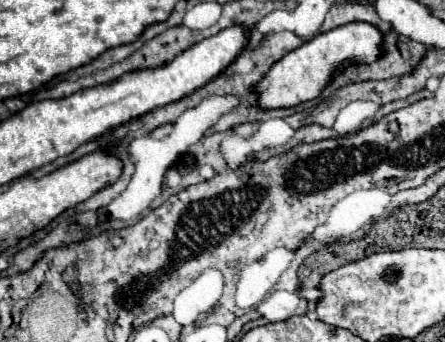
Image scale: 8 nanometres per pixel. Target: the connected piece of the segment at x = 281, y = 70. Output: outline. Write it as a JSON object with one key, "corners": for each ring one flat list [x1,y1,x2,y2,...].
{"corners":[[348,23,332,31,318,33,308,43,290,51,278,63,272,65,268,75,254,87,258,101,264,109,294,107,298,103,316,99,320,91,330,83,330,77,346,63,372,63,380,55,380,31,370,23]]}

